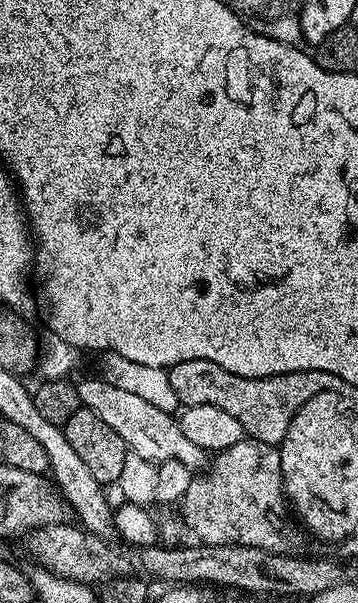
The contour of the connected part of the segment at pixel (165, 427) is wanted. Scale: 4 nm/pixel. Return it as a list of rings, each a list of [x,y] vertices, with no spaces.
[[[92,375],[88,381],[78,382],[77,388],[80,406],[93,411],[93,415],[101,415],[101,419],[109,423],[109,427],[113,427],[117,435],[121,435],[121,439],[134,456],[152,463],[180,461],[193,471],[203,471],[208,468],[207,450],[185,439],[178,420],[172,414],[161,411],[161,407],[153,407],[153,403],[148,403],[146,399],[140,399],[129,391],[113,387],[113,383],[105,383],[98,375]]]

